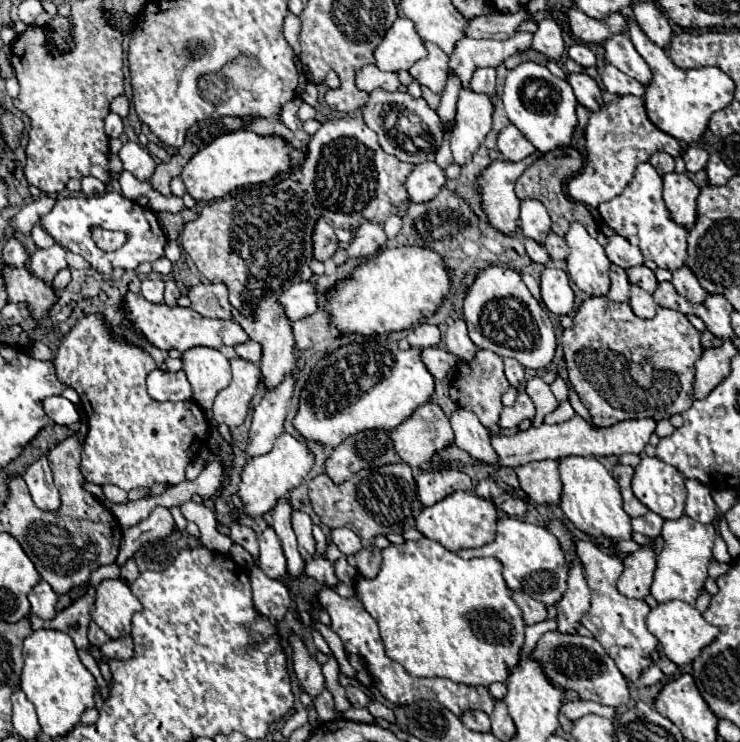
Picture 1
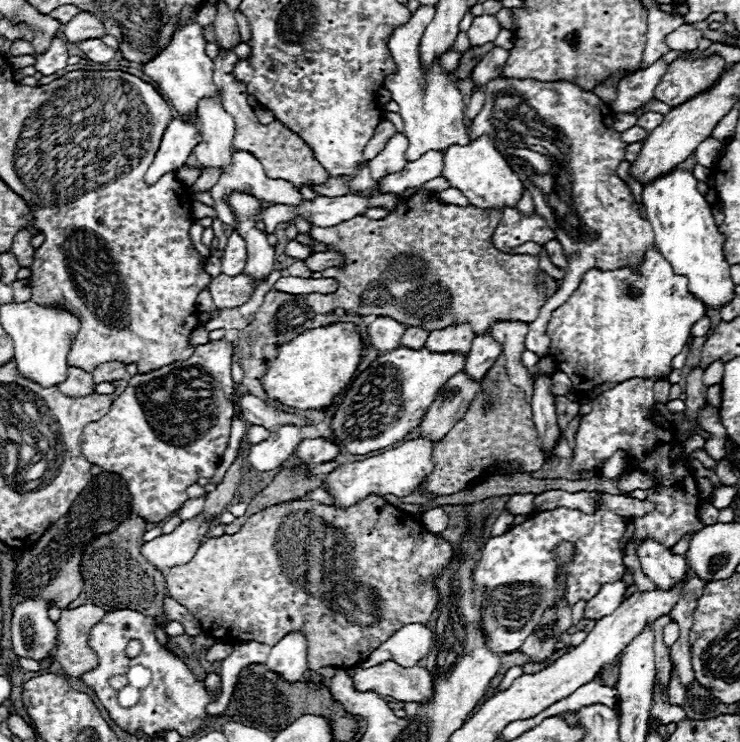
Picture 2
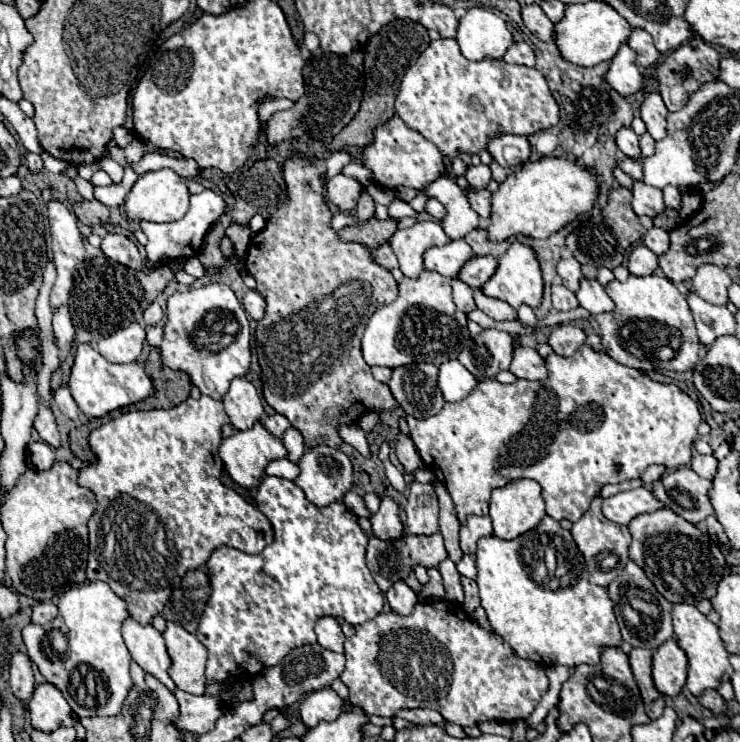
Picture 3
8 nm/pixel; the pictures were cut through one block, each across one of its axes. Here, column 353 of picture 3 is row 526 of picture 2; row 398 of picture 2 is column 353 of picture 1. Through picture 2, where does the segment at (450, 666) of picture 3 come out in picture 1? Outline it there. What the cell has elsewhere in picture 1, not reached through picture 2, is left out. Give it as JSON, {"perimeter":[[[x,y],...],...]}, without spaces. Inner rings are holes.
{"perimeter":[[[324,588],[318,594],[318,600],[320,600],[320,606],[330,614],[332,630],[342,638],[346,652],[354,652],[364,658],[366,670],[368,670],[374,686],[392,704],[404,706],[404,704],[414,704],[418,700],[436,700],[442,706],[446,706],[450,712],[454,712],[458,718],[462,716],[462,712],[468,712],[468,710],[482,710],[486,714],[492,712],[496,698],[488,692],[486,686],[454,684],[452,680],[446,680],[446,678],[416,678],[416,676],[410,676],[398,662],[390,660],[384,654],[384,644],[382,644],[376,620],[362,608],[362,602],[358,600],[356,594],[350,598],[342,598],[336,594],[334,588]]]}

